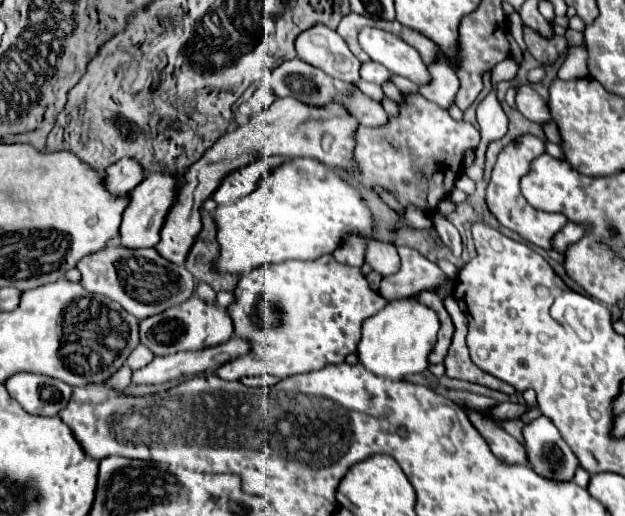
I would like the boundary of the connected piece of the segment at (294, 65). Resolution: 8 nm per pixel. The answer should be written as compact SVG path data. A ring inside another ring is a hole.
M294 58L294 60L288 60L288 62L280 64L272 74L270 86L272 86L274 94L294 96L296 100L304 102L306 106L314 106L314 108L324 108L324 106L336 102L336 104L344 106L346 112L352 114L352 118L356 118L364 126L382 126L386 122L386 118L388 118L382 104L372 100L370 96L366 96L358 86L348 84L348 82L340 82L336 78L330 78L328 74L324 74L322 70L316 70L314 66L302 62L300 58Z

